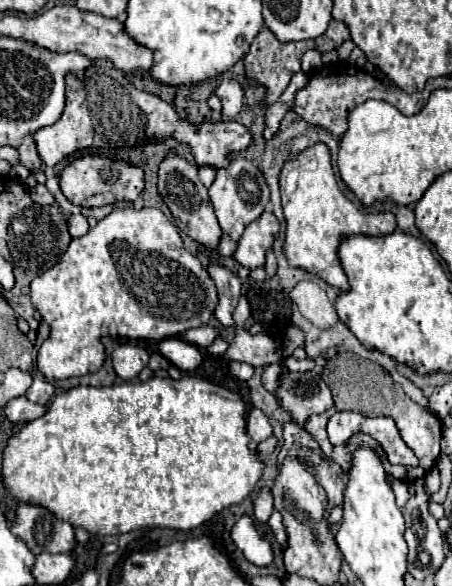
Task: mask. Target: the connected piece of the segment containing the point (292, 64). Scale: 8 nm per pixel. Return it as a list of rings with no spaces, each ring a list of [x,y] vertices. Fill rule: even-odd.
[[[268,27],[260,29],[260,33],[256,35],[256,39],[250,45],[250,51],[244,57],[244,69],[250,79],[250,85],[266,87],[266,103],[268,105],[276,103],[278,97],[282,95],[282,91],[288,87],[292,75],[302,71],[300,59],[308,49],[318,49],[318,41],[310,39],[310,41],[298,41],[298,43],[282,43],[276,39],[276,35]]]

